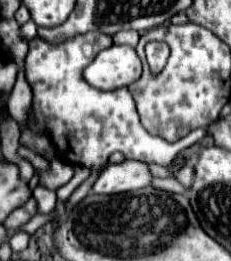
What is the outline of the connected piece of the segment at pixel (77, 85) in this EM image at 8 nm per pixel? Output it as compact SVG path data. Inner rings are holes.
M101 31L73 35L57 45L47 43L41 37L29 41L29 53L25 57L25 77L33 91L33 101L31 101L27 125L33 133L41 133L51 139L55 147L55 155L61 161L71 165L85 165L93 169L93 175L90 175L69 197L67 207L73 207L89 193L93 181L97 180L99 167L107 163L111 153L119 151L125 155L125 159L137 159L137 161L169 167L183 149L195 145L207 135L203 127L191 131L189 135L185 135L175 143L149 135L139 121L135 99L129 93L129 89L99 91L93 85L89 85L83 77L83 69L97 57L99 51L111 45L113 45L111 35L105 35Z

